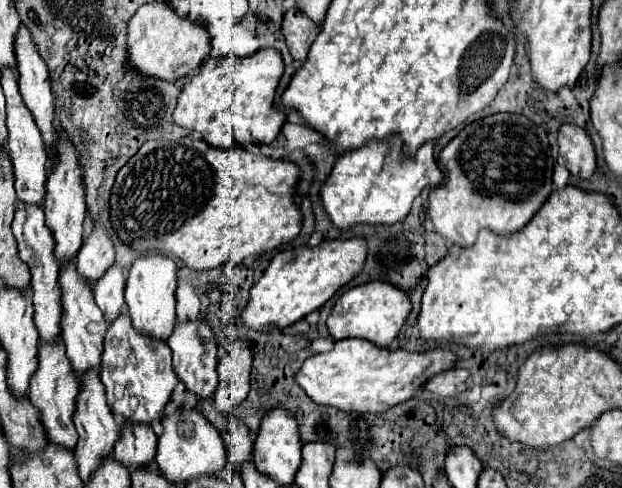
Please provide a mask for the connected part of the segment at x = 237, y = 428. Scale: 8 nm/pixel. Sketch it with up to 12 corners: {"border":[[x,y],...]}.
{"border":[[229,417],[225,447],[239,471],[253,453],[247,425]]}

